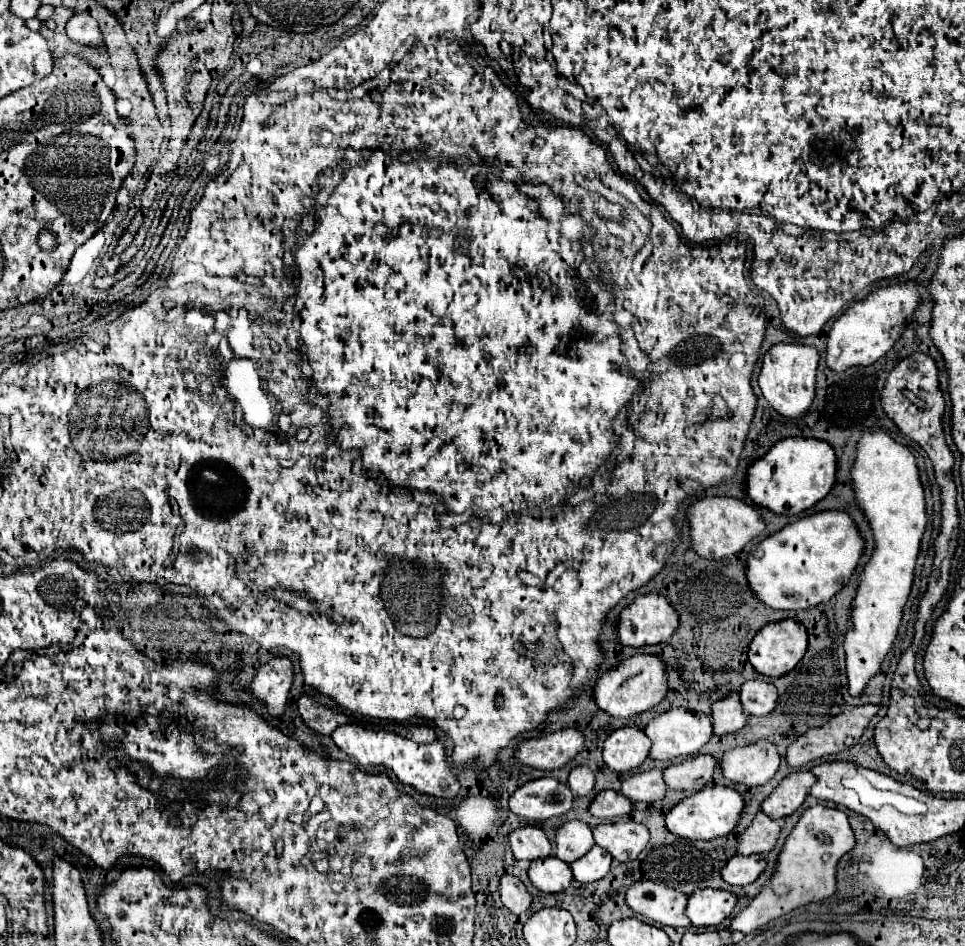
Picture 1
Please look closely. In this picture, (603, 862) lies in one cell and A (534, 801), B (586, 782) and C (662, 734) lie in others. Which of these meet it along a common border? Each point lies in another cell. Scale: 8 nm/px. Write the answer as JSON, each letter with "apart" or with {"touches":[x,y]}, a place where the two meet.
{"A":"apart","B":"apart","C":"apart"}

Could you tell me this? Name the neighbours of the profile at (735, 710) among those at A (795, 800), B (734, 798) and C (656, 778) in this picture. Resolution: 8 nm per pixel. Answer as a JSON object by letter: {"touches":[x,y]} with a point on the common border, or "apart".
{"A":"apart","B":"apart","C":"apart"}

